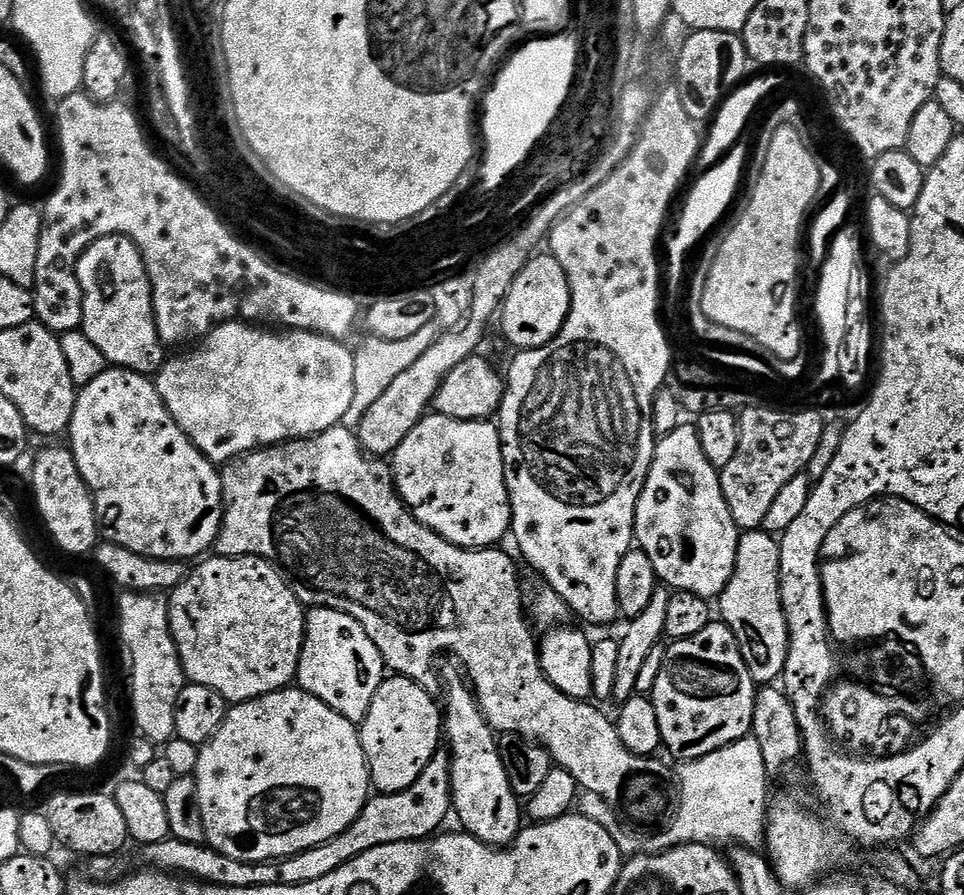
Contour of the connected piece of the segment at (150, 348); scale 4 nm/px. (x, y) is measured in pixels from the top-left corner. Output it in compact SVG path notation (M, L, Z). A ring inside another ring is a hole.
M107 236L101 240L96 240L89 246L83 254L80 255L80 261L76 263L76 277L80 283L80 289L84 295L84 323L82 330L86 334L86 338L90 338L90 342L94 342L94 346L98 346L98 350L102 350L102 354L108 359L109 365L125 368L131 372L141 372L144 376L151 377L159 372L166 361L166 348L160 342L160 335L156 329L156 315L154 314L154 306L152 305L152 283L148 281L148 271L144 266L144 259L136 248L136 243L128 240L125 236Z

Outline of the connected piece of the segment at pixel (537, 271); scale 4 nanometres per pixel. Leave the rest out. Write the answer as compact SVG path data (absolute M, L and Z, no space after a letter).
M536 254L529 259L524 269L512 279L510 290L506 294L506 298L503 300L502 307L498 313L498 324L500 320L500 328L504 331L505 338L513 344L513 349L541 348L551 342L562 330L569 310L570 286L566 282L566 274L562 270L562 266L558 266L558 262L551 254L544 254L544 256Z

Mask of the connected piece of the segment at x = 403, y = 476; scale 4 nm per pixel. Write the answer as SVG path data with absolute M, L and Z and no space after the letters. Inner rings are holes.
M425 415L390 456L390 467L396 493L413 518L452 544L460 548L490 548L499 545L499 540L509 535L512 527L512 503L504 477L500 429L495 423Z

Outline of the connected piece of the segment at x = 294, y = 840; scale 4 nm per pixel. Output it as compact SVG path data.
M299 686L280 688L278 691L265 696L247 700L241 704L231 705L222 726L218 726L216 733L200 748L198 769L201 773L204 772L205 778L208 779L208 788L206 784L207 795L209 792L213 796L212 805L210 806L208 805L207 795L201 794L198 798L198 806L206 809L202 814L204 839L208 847L214 851L226 854L226 858L238 858L238 862L243 864L261 864L267 860L282 860L285 856L305 852L330 838L334 838L338 834L342 834L342 830L346 830L352 825L354 818L358 818L358 814L370 799L368 763L366 762L366 754L362 750L357 725L351 720L342 718L342 714L330 710L330 706L326 706L326 702L314 698Z

